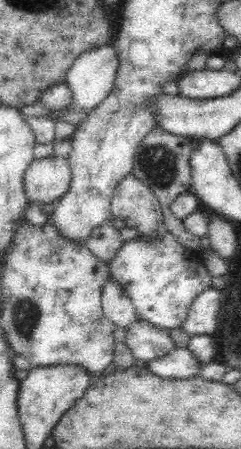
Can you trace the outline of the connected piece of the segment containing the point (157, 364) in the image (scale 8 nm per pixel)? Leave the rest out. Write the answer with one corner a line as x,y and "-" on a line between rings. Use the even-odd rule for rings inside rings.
175,347
163,356
147,361
146,369
157,376
184,379
201,375
202,365
187,347

